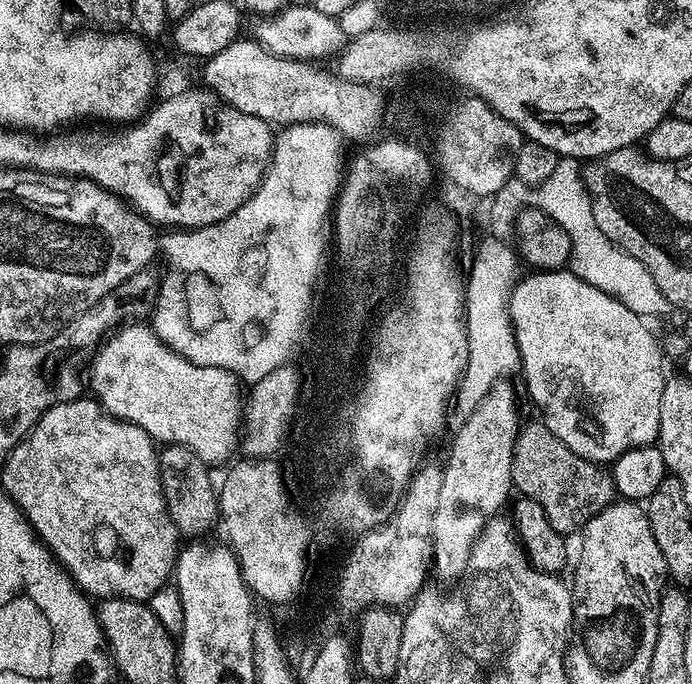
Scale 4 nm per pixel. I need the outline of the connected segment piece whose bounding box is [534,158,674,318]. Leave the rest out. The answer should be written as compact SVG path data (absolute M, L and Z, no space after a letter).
M571 158L557 159L554 166L554 174L546 178L541 184L535 185L535 207L547 214L562 230L566 232L572 243L571 267L577 276L580 276L590 286L610 294L622 306L634 310L642 318L648 316L673 315L672 303L658 290L654 278L650 278L650 270L638 262L630 254L626 254L623 248L618 247L602 230L598 230L598 222L594 222L594 210L588 197L588 191L584 188L581 174L582 164L579 160Z

